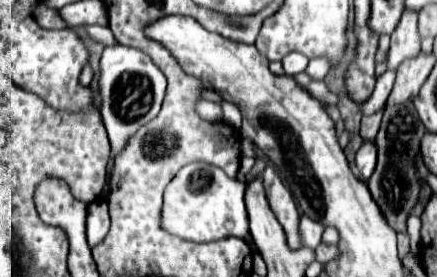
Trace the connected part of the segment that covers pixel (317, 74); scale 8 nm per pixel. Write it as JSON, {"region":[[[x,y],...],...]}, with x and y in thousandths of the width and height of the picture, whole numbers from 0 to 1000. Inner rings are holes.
{"region":[[[737,202],[737,209],[719,209],[705,231],[700,267],[709,267],[714,282],[741,282],[751,267],[751,253],[755,253],[755,217],[746,202]]]}

